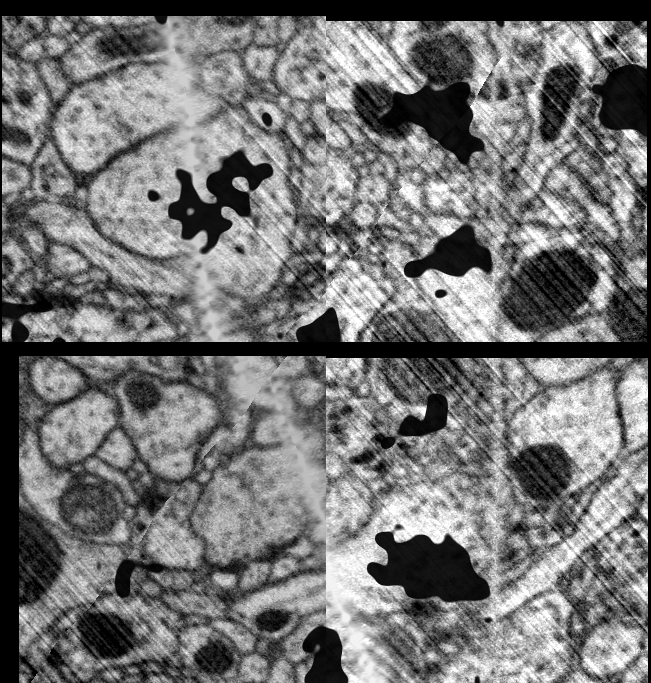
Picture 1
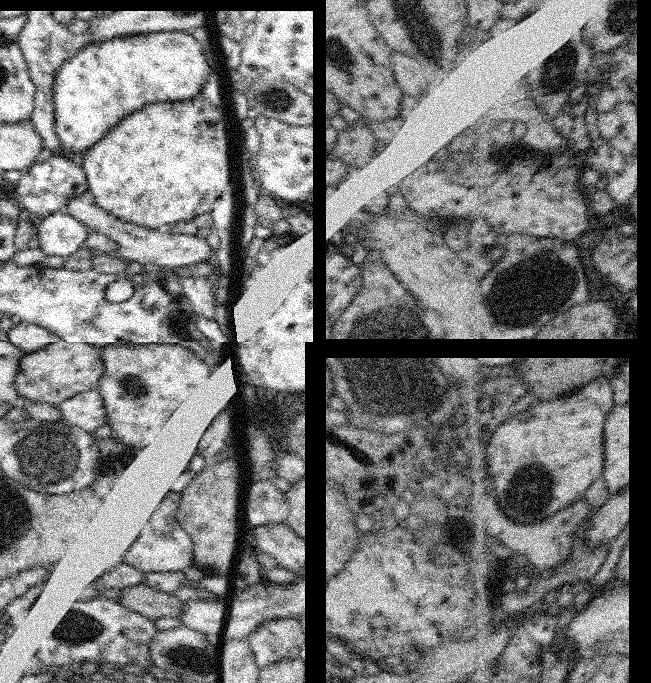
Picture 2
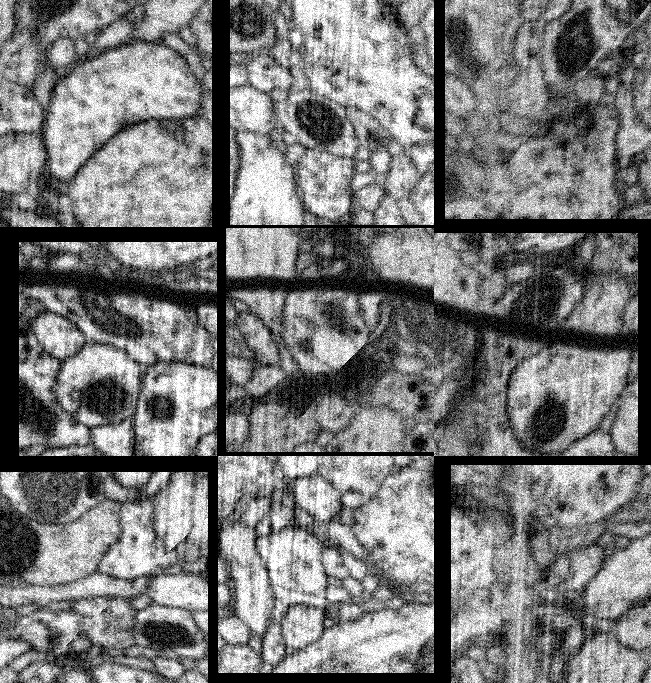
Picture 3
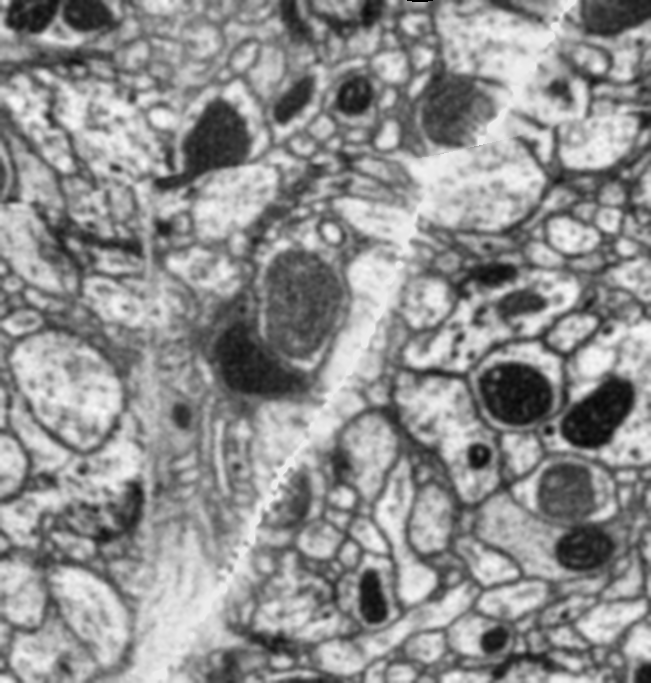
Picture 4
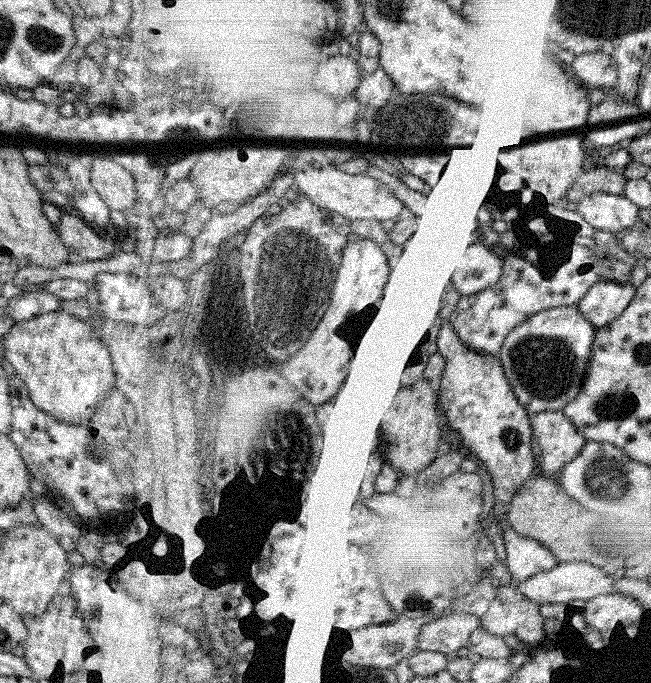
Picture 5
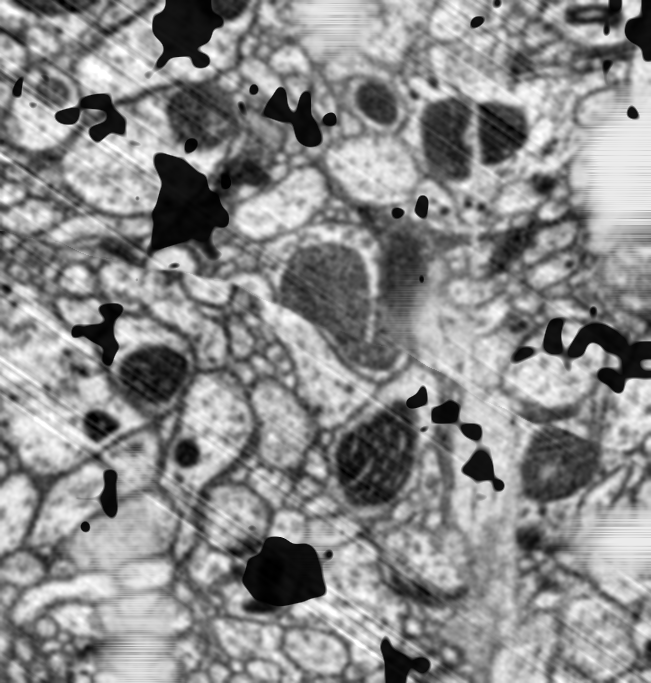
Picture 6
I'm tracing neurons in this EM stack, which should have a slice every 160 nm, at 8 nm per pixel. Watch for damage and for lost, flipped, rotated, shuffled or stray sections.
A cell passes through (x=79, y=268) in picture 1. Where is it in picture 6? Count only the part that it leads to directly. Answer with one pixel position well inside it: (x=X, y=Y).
(x=34, y=215)

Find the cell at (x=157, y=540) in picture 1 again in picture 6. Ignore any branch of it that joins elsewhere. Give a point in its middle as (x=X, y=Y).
(x=155, y=574)

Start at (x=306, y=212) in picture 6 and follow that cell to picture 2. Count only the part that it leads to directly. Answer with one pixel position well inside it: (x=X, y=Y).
(x=144, y=246)

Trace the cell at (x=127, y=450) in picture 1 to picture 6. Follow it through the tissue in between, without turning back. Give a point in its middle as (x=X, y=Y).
(x=136, y=459)

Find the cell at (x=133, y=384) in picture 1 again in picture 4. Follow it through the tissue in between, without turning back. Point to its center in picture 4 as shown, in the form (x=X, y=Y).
(x=436, y=411)

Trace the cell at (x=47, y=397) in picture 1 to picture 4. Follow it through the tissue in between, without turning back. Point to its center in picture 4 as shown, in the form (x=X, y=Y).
(x=575, y=330)

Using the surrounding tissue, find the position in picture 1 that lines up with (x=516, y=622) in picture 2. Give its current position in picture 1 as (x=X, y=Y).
(x=530, y=583)

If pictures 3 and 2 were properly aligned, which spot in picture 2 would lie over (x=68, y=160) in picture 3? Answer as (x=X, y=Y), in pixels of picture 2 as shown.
(x=77, y=139)

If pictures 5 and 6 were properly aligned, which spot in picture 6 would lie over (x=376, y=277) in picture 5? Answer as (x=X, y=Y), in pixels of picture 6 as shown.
(x=269, y=309)

